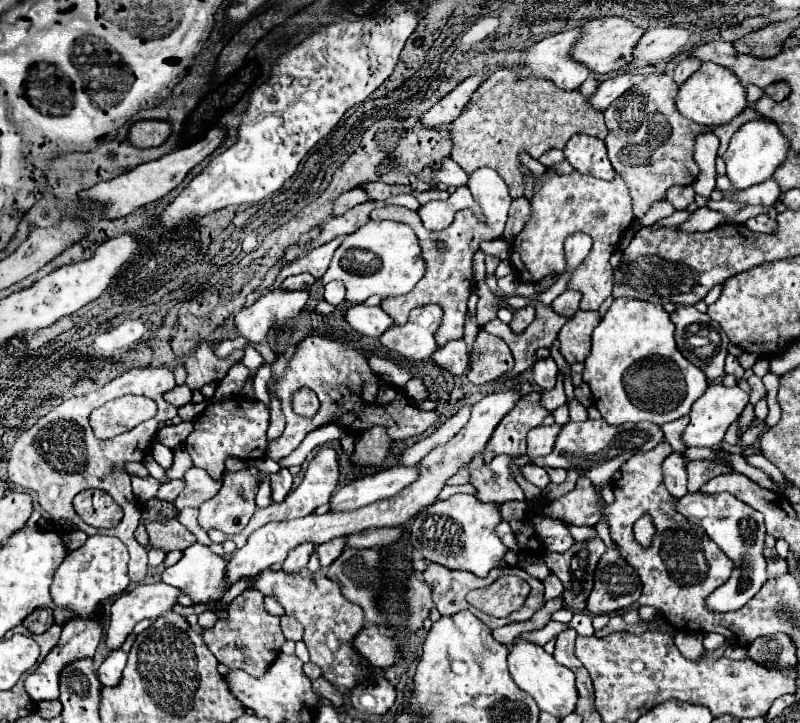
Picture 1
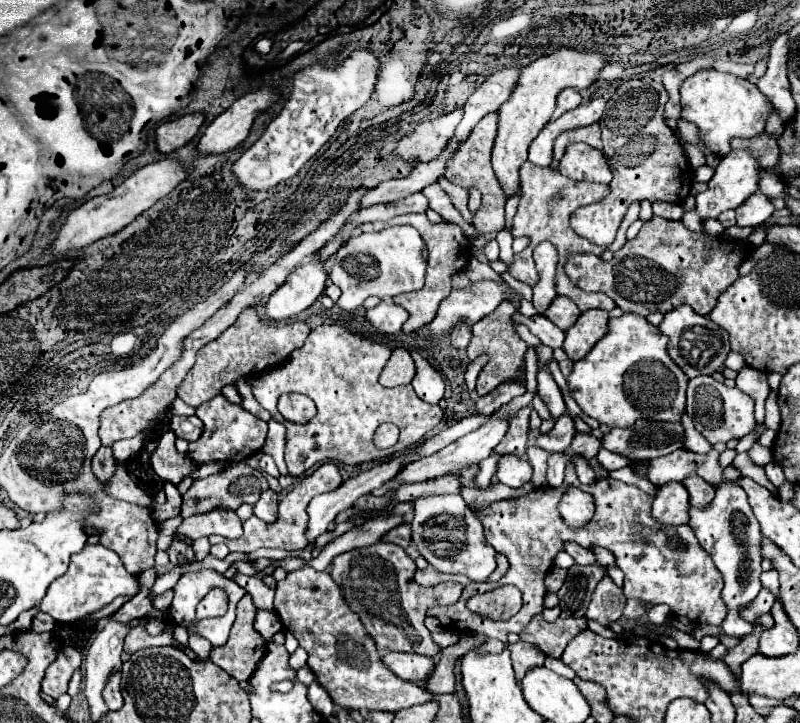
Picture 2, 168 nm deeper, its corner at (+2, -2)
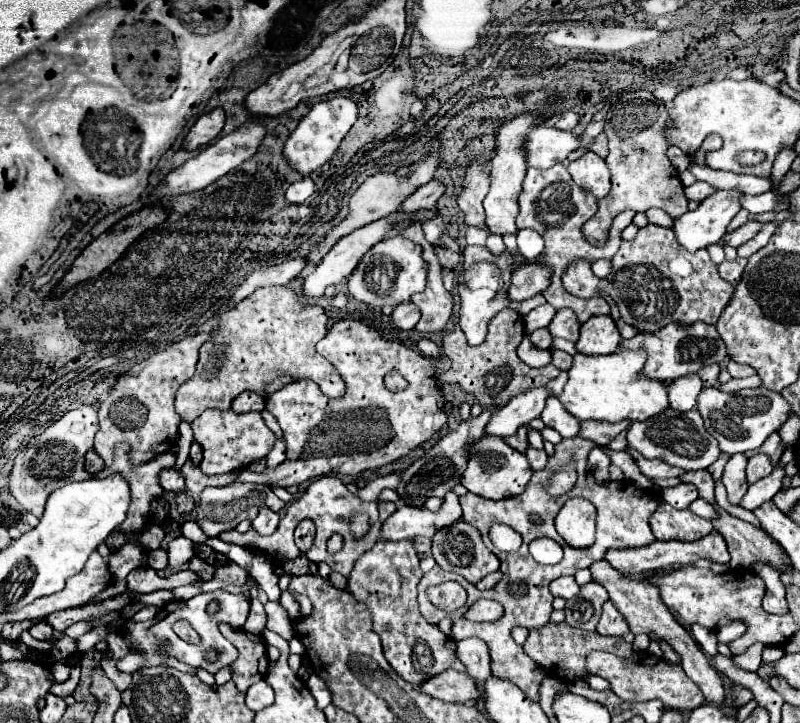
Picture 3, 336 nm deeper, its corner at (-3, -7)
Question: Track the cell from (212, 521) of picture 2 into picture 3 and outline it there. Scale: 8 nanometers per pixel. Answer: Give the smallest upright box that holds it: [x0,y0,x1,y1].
[167,536,193,570]

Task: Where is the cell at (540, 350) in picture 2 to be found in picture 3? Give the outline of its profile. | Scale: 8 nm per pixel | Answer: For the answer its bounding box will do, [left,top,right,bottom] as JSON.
[517,338,551,368]

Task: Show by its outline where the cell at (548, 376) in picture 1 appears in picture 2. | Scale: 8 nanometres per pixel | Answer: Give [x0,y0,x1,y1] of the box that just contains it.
[538,369,566,419]

